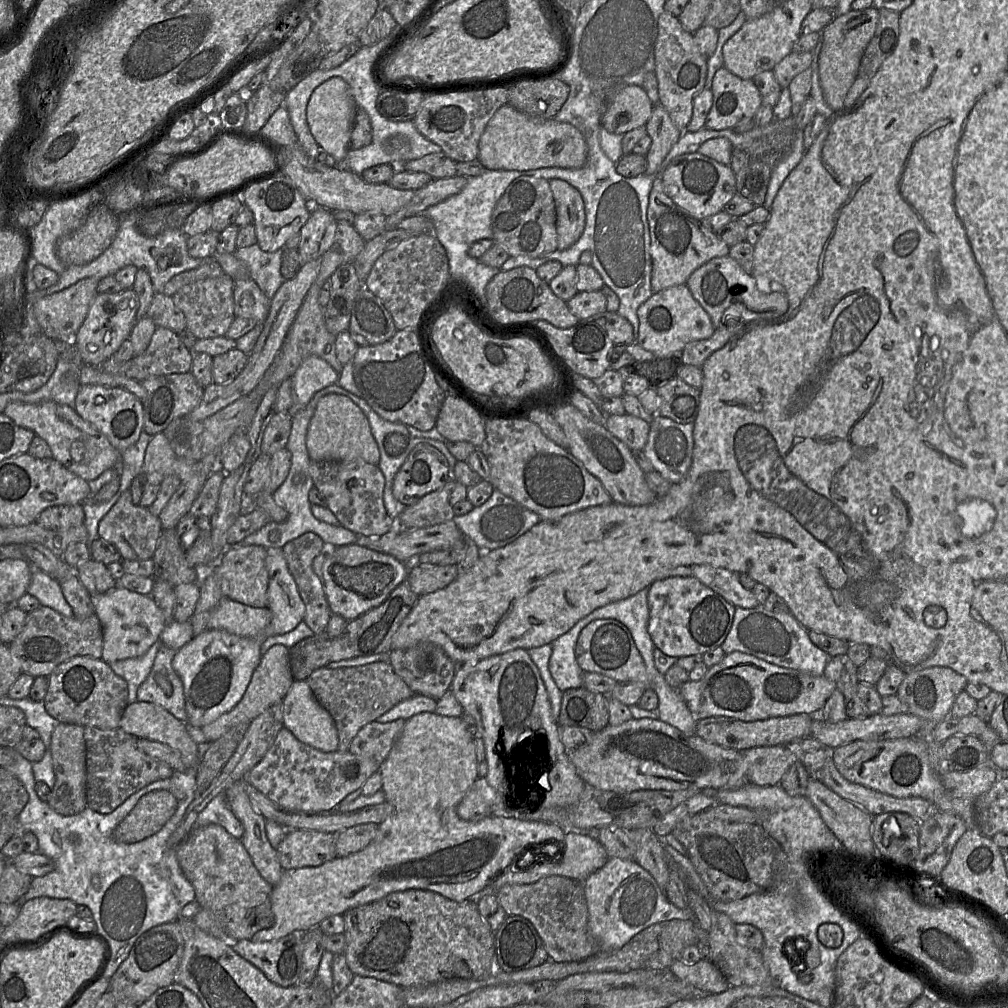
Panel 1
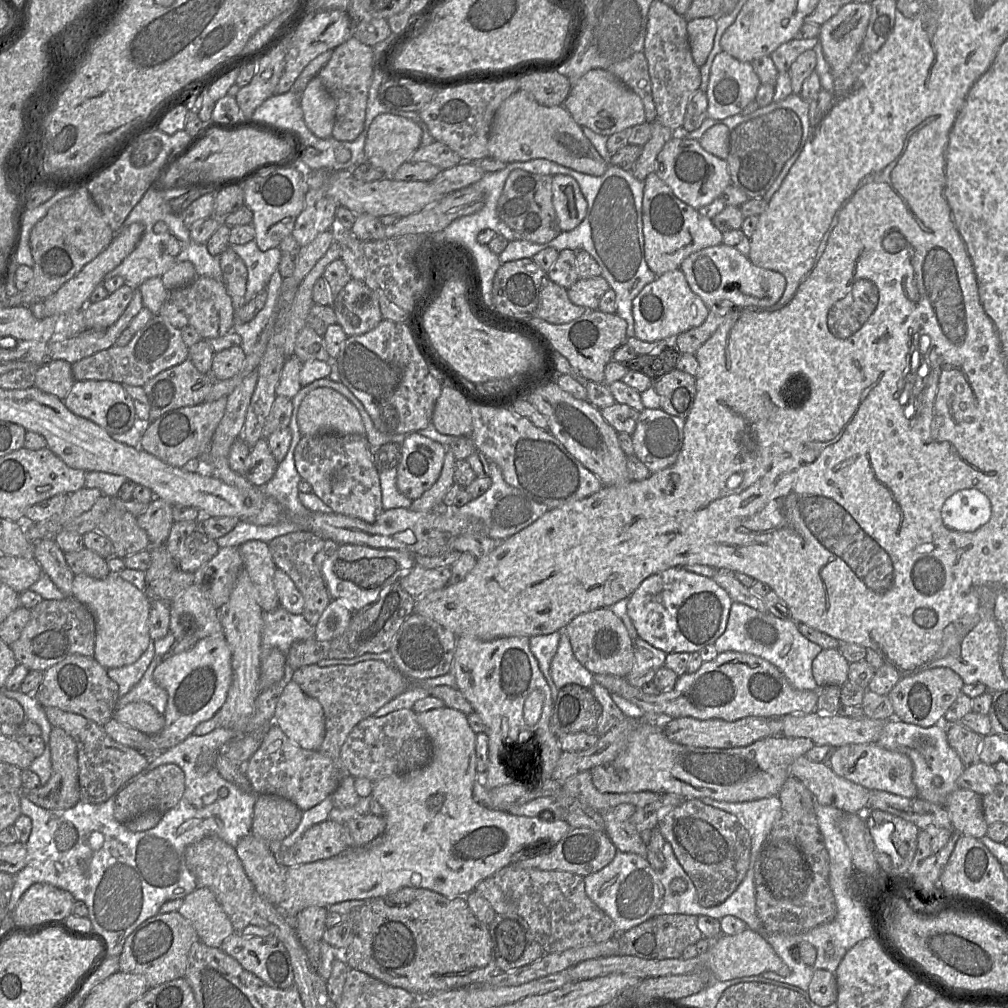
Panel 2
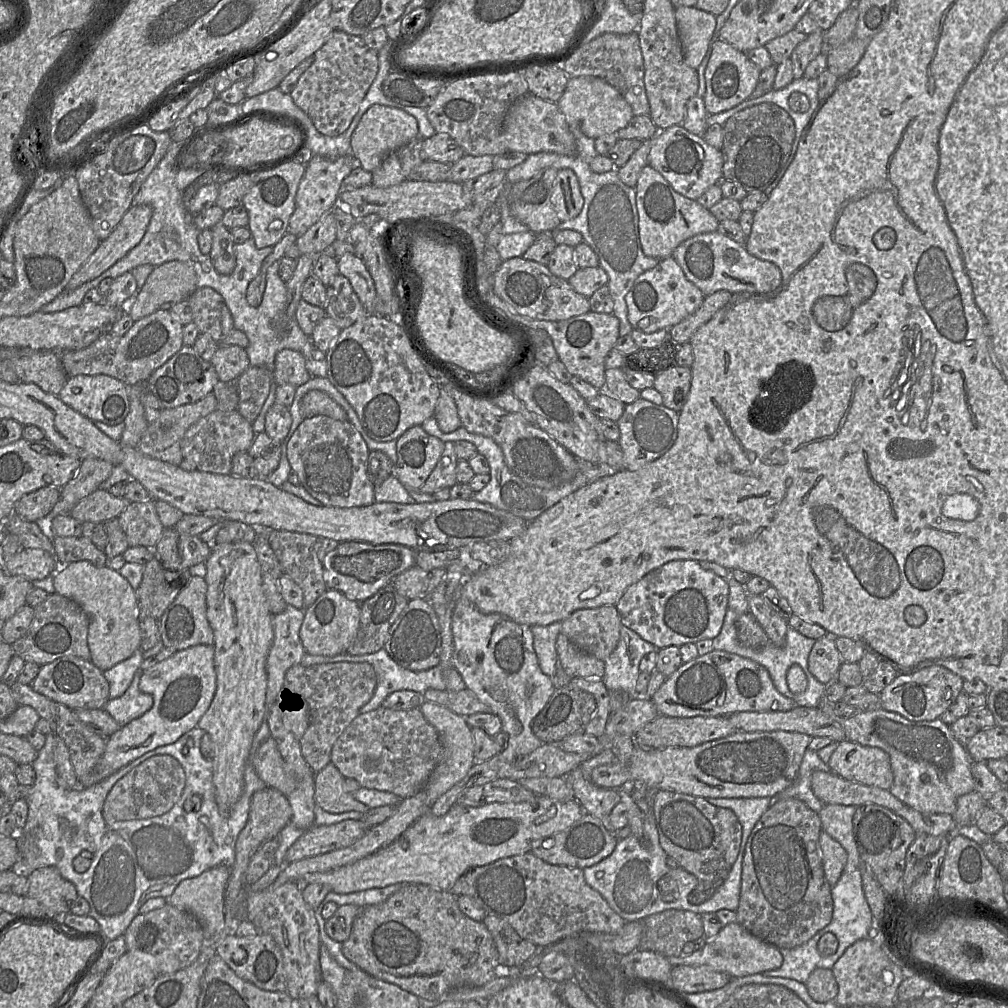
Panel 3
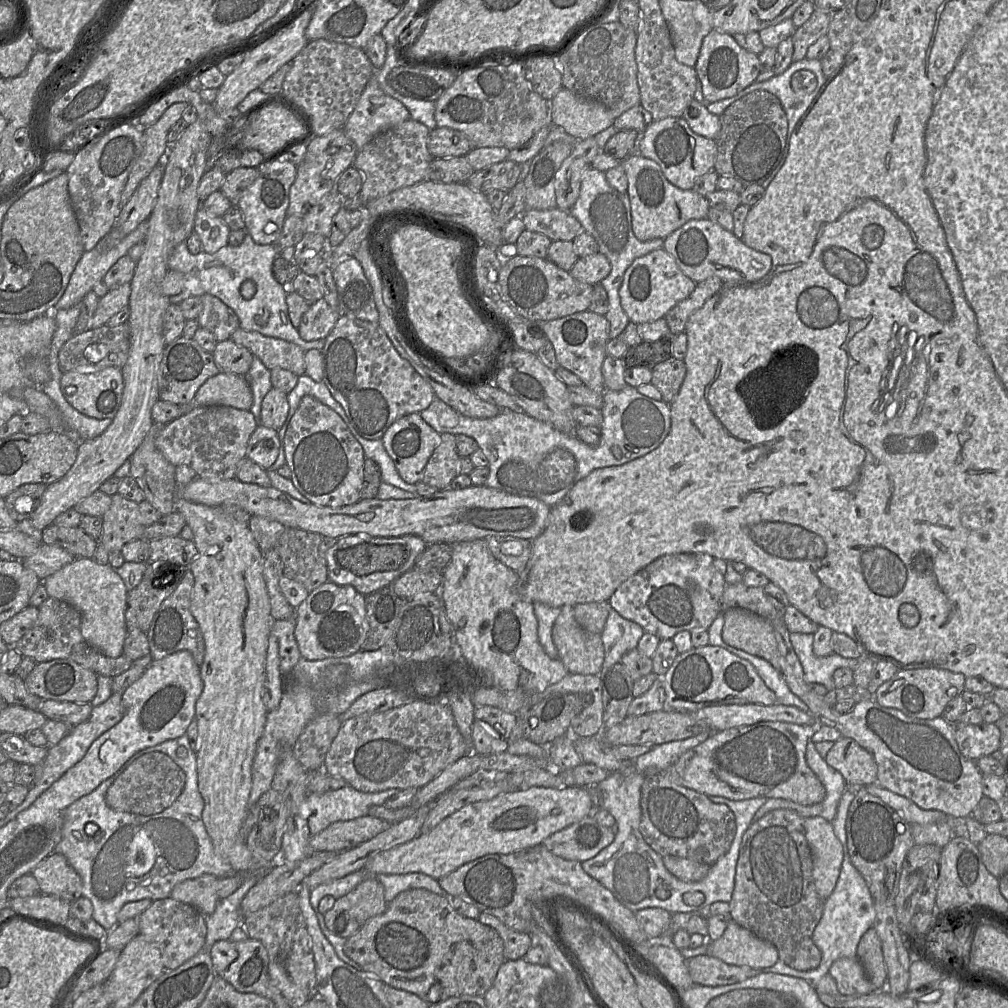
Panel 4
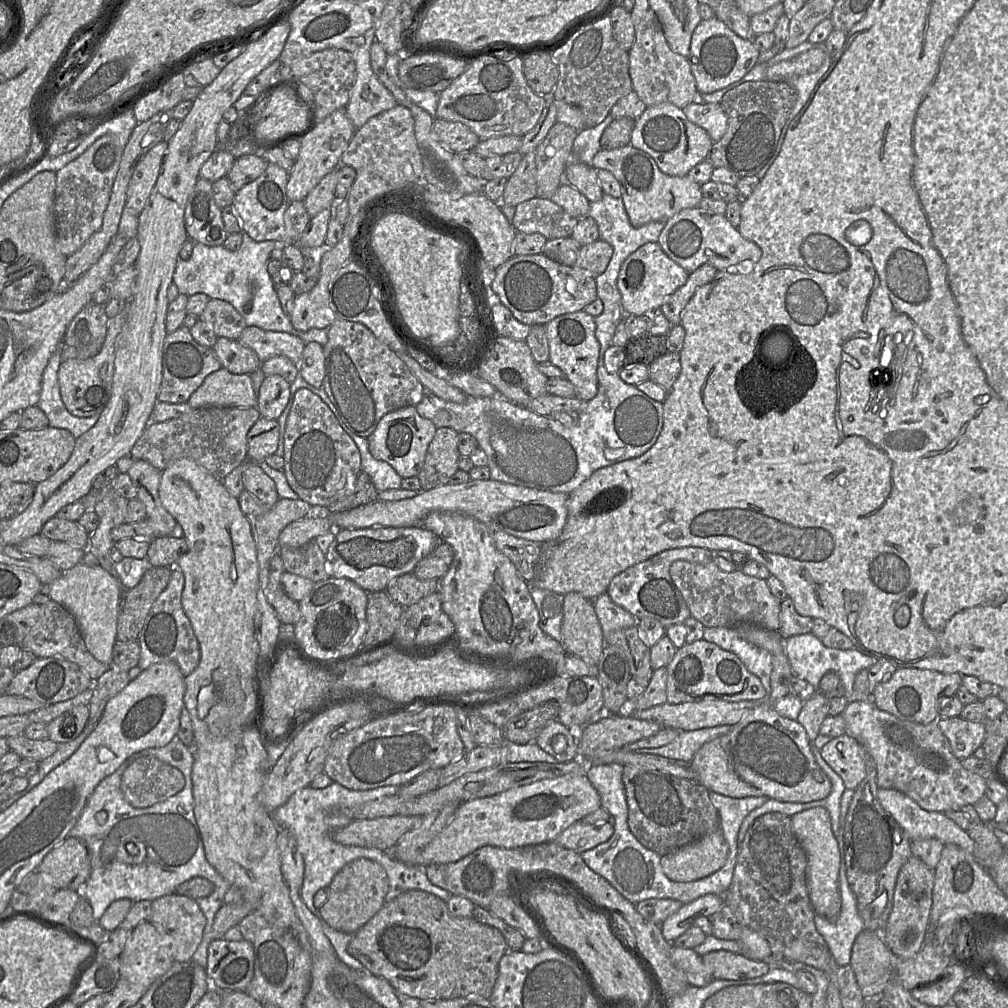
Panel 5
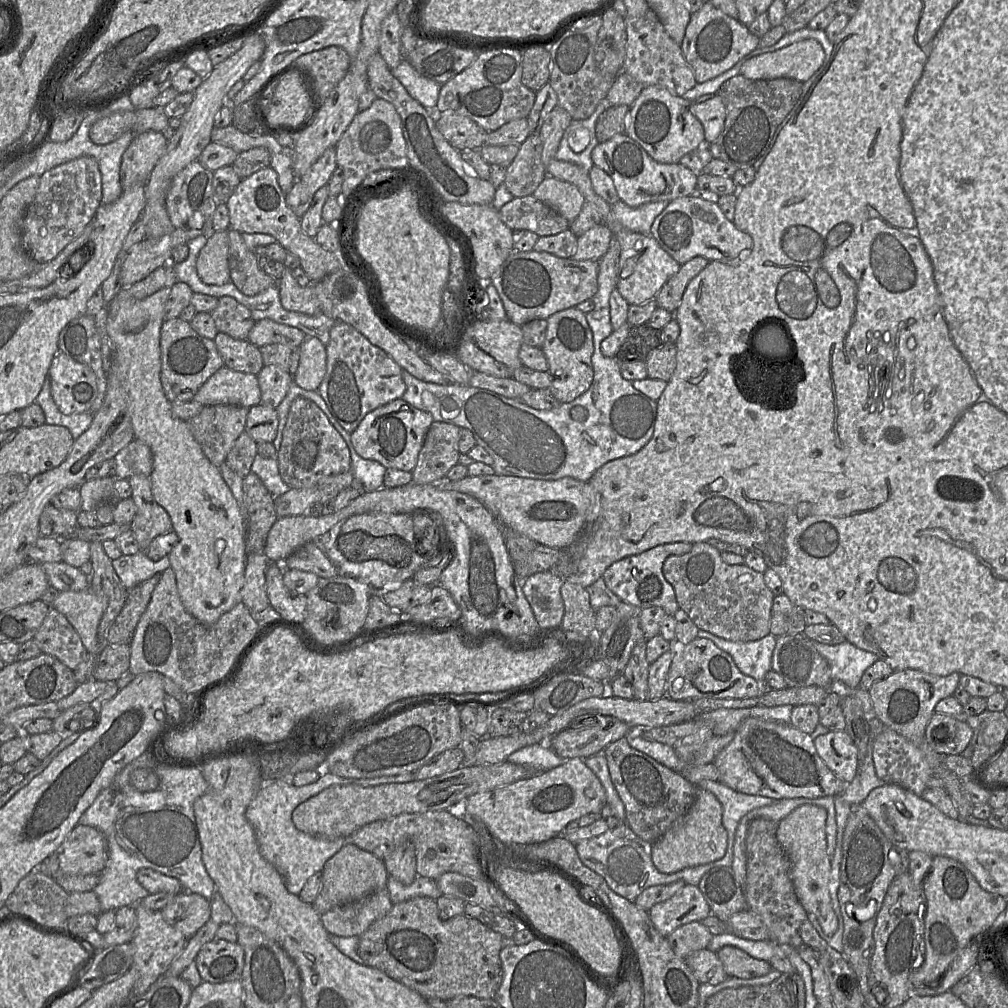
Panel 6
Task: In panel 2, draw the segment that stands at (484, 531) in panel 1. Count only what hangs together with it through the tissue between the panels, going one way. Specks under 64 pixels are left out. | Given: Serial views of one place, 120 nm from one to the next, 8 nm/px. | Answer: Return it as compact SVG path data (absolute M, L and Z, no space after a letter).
M488 461L488 466L491 478L490 488L481 496L458 508L456 513L476 517L485 525L486 535L496 541L503 541L542 517L549 508L529 499L520 490L507 484L495 462Z

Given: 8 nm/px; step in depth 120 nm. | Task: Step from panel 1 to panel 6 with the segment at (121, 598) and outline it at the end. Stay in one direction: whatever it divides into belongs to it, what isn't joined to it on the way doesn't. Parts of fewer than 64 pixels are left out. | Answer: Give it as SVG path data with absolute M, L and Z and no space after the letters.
M88 588L60 592L51 607L68 619L88 653L98 655L103 645L99 642L97 631L105 611L105 601Z

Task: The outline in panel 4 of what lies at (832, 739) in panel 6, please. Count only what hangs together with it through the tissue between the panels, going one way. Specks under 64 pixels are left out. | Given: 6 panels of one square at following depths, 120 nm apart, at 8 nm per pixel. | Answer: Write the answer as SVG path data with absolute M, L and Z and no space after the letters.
M848 737L838 739L825 757L826 763L838 771L848 788L860 788L877 782L877 764L873 755Z

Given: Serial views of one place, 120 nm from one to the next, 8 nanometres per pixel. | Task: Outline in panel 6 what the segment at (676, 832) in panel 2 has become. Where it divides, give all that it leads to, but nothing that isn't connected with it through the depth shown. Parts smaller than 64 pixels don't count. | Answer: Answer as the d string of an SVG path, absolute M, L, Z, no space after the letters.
M627 738L610 743L603 751L611 780L624 804L632 831L653 843L672 828L691 808L697 786L647 754L632 748Z

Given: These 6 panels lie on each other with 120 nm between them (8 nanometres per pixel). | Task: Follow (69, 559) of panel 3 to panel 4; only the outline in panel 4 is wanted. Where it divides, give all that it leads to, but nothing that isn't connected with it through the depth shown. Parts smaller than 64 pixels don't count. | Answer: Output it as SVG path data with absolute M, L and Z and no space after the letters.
M51 524L38 534L43 544L56 545L69 551L75 558L93 558L98 541L81 527L63 527Z

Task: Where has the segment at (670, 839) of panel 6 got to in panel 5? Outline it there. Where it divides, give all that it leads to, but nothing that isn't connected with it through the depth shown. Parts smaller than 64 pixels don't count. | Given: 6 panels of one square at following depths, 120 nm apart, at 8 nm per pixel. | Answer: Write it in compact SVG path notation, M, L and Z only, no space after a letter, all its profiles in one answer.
M721 829L676 851L661 856L664 874L674 882L696 881L718 871L726 863L729 846Z

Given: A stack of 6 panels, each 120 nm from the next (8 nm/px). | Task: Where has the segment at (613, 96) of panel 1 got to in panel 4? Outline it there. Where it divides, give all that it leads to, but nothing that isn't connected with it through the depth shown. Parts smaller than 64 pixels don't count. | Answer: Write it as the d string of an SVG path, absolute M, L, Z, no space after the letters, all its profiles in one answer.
M565 88L552 99L552 123L577 140L594 137L612 126L615 119L604 104L580 97Z

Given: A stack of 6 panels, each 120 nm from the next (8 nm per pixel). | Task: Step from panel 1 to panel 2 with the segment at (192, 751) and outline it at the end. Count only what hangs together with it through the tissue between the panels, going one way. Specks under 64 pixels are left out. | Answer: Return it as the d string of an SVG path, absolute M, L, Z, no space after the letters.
M131 702L118 708L113 717L118 722L147 735L159 733L165 724L163 714L146 702Z

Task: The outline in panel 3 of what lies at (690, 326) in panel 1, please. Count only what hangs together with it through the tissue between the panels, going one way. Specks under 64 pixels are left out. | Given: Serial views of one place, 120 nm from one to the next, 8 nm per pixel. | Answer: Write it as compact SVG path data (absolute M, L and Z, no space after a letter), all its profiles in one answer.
M670 256L662 259L652 269L640 274L625 296L628 321L633 329L653 333L670 329L688 316L695 313L704 300L701 290L690 282L680 265Z

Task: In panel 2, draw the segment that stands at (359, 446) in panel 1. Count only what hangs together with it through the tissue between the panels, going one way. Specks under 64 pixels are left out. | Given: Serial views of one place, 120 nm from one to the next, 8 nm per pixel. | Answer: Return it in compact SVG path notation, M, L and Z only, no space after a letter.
M328 387L316 388L304 397L298 410L298 425L302 436L365 435L362 417L355 405Z

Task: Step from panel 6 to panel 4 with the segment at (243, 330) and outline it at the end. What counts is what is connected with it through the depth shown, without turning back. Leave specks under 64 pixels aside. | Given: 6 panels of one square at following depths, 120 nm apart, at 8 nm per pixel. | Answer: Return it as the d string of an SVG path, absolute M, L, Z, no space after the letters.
M203 294L200 298L203 308L197 318L199 326L210 331L217 341L231 339L232 334L240 328L235 312L211 294Z

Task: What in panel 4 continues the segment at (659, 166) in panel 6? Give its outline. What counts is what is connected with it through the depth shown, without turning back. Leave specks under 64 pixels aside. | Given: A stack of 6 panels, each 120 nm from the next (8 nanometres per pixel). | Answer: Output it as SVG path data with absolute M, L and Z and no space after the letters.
M601 151L592 161L591 166L602 172L622 166L628 180L627 195L631 206L632 230L640 241L657 238L665 239L672 232L690 220L705 219L708 216L707 199L694 190L682 190L670 183L659 165L639 153L633 153L624 160L613 158Z

